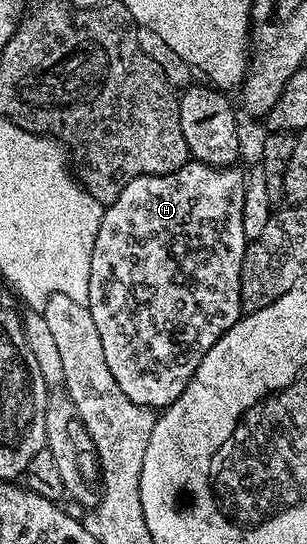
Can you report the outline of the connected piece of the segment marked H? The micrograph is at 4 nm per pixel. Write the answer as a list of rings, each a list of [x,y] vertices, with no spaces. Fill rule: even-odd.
[[[191,160],[175,173],[132,179],[132,183],[128,183],[128,187],[120,191],[120,195],[112,204],[105,206],[102,222],[96,235],[96,243],[92,247],[92,263],[88,275],[88,308],[92,315],[92,323],[96,323],[96,331],[100,335],[108,371],[112,371],[112,379],[116,379],[120,391],[124,391],[124,395],[128,395],[132,403],[144,405],[147,409],[155,411],[165,409],[181,395],[184,387],[188,387],[204,355],[208,355],[208,351],[212,351],[215,343],[244,316],[240,299],[240,275],[248,244],[244,235],[245,190],[246,173],[238,170],[238,167],[215,167]]]

